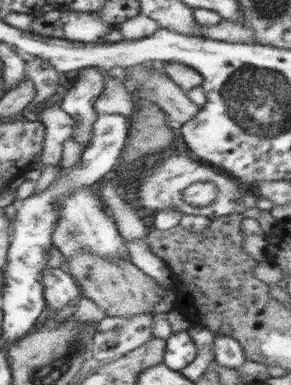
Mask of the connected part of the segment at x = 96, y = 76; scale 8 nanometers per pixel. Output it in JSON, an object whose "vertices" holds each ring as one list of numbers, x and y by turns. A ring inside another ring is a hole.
{"vertices":[[99,67,81,68,75,77,75,83,59,102,60,109,75,119,71,138,81,143,83,149,91,139,93,123,98,118,94,103,103,93,105,84,104,75,99,71]]}

